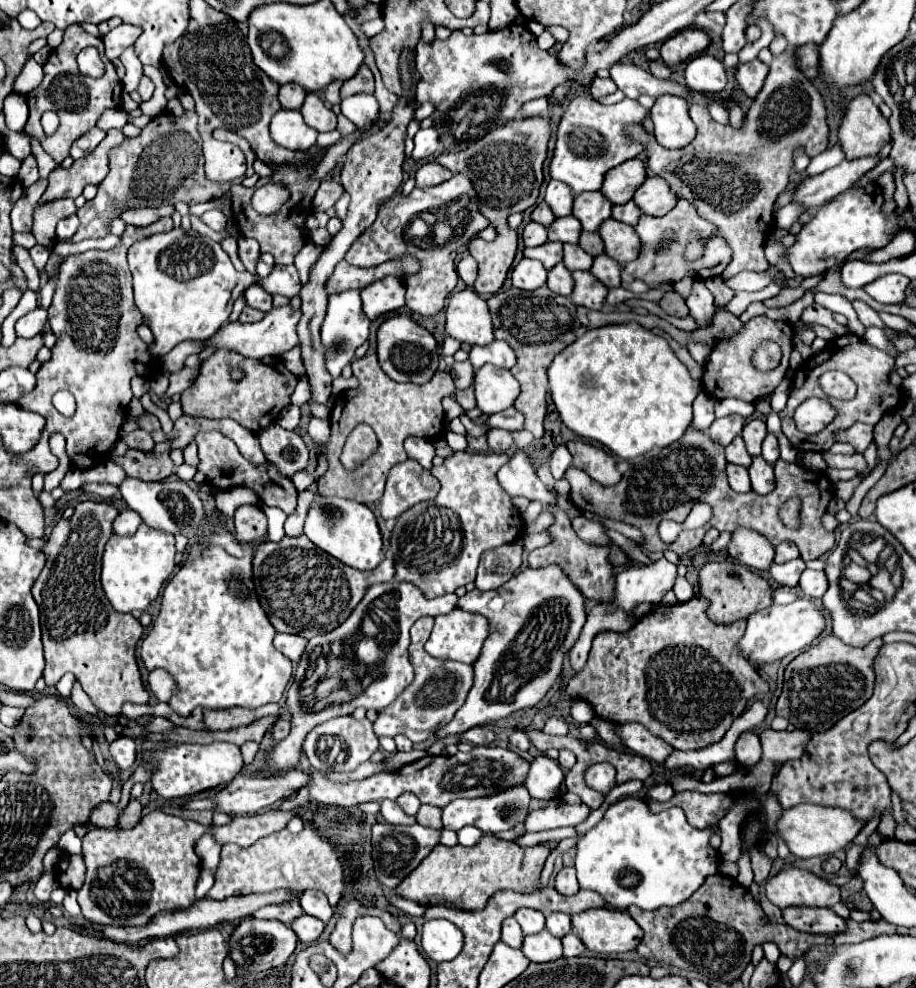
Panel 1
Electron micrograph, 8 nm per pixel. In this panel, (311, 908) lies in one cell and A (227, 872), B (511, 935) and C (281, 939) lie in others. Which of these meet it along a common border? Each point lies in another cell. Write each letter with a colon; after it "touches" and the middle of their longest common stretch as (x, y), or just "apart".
A: touches (319, 891)
B: apart
C: apart

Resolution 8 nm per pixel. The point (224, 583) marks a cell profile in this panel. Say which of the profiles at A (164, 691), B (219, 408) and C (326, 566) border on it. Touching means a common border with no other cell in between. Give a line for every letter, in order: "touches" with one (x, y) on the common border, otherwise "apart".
A: touches (172, 676)
B: apart
C: touches (258, 599)

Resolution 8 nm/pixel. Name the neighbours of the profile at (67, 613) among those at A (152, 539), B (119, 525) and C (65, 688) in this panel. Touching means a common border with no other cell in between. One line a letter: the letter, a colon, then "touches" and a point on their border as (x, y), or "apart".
A: touches (102, 587)
B: touches (112, 522)
C: touches (65, 674)

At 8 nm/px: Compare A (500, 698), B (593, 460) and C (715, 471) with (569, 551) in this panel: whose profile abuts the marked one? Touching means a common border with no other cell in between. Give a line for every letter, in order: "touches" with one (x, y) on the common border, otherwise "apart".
A: touches (564, 572)
B: apart
C: touches (571, 500)

